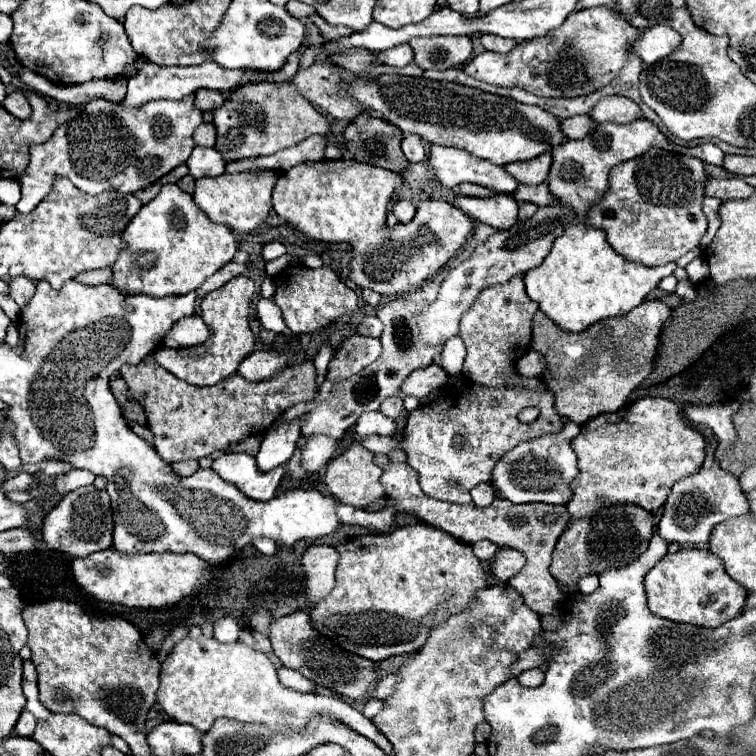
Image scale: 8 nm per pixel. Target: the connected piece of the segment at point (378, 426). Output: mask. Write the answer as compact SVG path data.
M366 412L364 416L360 416L356 420L354 432L358 438L366 438L366 436L392 436L396 432L396 422L386 418L382 412Z

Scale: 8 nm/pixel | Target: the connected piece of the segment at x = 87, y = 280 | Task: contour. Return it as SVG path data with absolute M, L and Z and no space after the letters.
M98 268L98 270L88 270L80 276L76 276L78 282L82 284L88 284L88 286L94 286L94 284L104 284L108 282L110 284L110 278L112 278L112 270L110 268Z

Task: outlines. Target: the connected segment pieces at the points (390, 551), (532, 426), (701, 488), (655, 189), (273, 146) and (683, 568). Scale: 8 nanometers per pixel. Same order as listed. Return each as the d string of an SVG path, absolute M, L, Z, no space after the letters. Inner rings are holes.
M338 502L336 516L340 524L364 526L372 532L378 532L346 538L336 546L336 552L340 556L336 566L336 586L312 610L314 628L328 638L338 638L338 644L348 652L354 652L374 662L386 660L388 656L396 654L414 654L426 644L428 632L434 628L434 624L438 626L448 616L468 608L470 602L476 598L476 592L488 588L488 572L484 570L482 562L474 556L472 546L462 544L450 534L436 530L428 524L410 524L396 528L392 520L394 518L392 506L386 506L380 512L366 512Z
M466 380L460 388L452 388L452 394L448 392L446 400L442 400L436 406L430 406L428 410L412 410L408 414L408 424L404 430L404 452L408 454L408 464L420 474L420 486L426 496L436 498L436 500L446 500L446 502L456 502L456 504L468 504L472 502L470 490L480 484L480 482L490 482L492 480L492 468L496 462L514 446L520 442L534 440L538 436L546 434L556 434L564 428L564 422L560 414L554 410L554 394L544 390L520 390L520 388L486 388L486 386L476 386L470 380ZM536 406L540 410L540 416L530 422L522 424L518 420L518 412Z
M718 464L712 468L702 468L698 474L682 478L674 484L666 504L662 518L658 522L658 534L668 542L676 544L692 544L692 546L704 546L708 544L710 532L716 524L748 514L748 500L738 484L738 480L724 472Z
M652 148L612 168L610 188L598 204L590 206L586 222L602 228L610 246L624 258L646 266L662 266L696 248L706 234L708 222L702 212L706 182L708 174L702 160Z
M292 80L288 82L248 82L238 86L226 102L216 108L214 124L218 130L216 148L222 152L226 162L240 158L268 156L278 150L290 148L306 140L308 136L330 132L330 124L324 114L320 114L302 94L298 94Z
M698 548L666 554L644 578L648 610L672 622L716 628L726 620L736 618L746 602L748 592L736 584L724 570L724 564L710 552Z

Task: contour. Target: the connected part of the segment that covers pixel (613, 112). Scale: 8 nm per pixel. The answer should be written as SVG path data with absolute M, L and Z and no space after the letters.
M606 96L602 98L590 112L590 118L594 122L616 122L616 124L628 124L638 118L642 118L640 108L634 100L624 96Z

